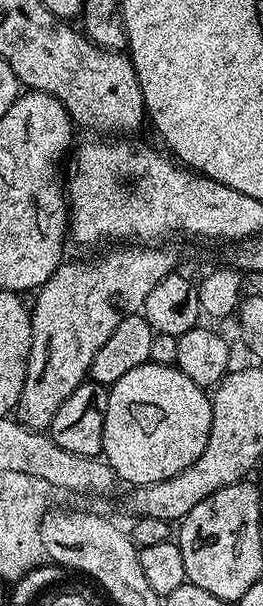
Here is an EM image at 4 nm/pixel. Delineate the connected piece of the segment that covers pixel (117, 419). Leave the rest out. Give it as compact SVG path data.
M150 362L139 365L139 369L131 369L131 373L119 377L119 381L109 387L101 442L103 458L122 484L146 487L148 483L175 477L195 462L199 453L203 453L211 433L212 412L213 401L206 388L195 385L195 381L191 381L191 377L184 375L176 365L164 367Z

